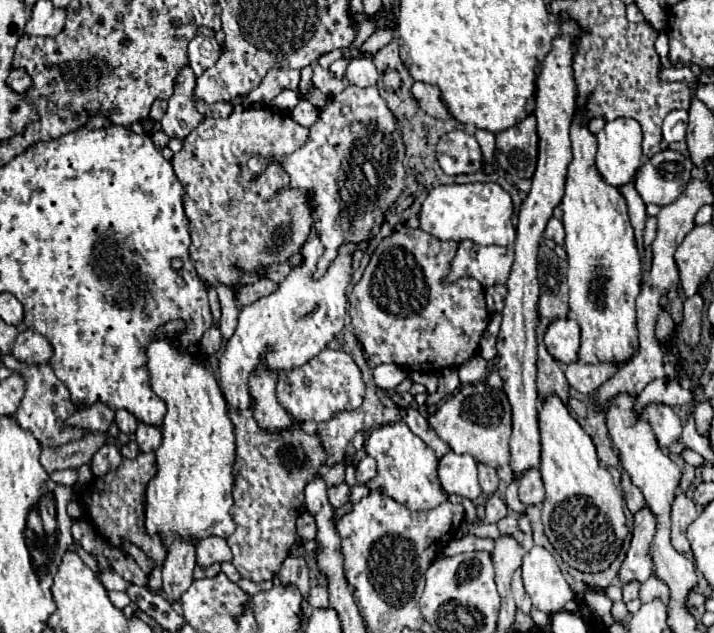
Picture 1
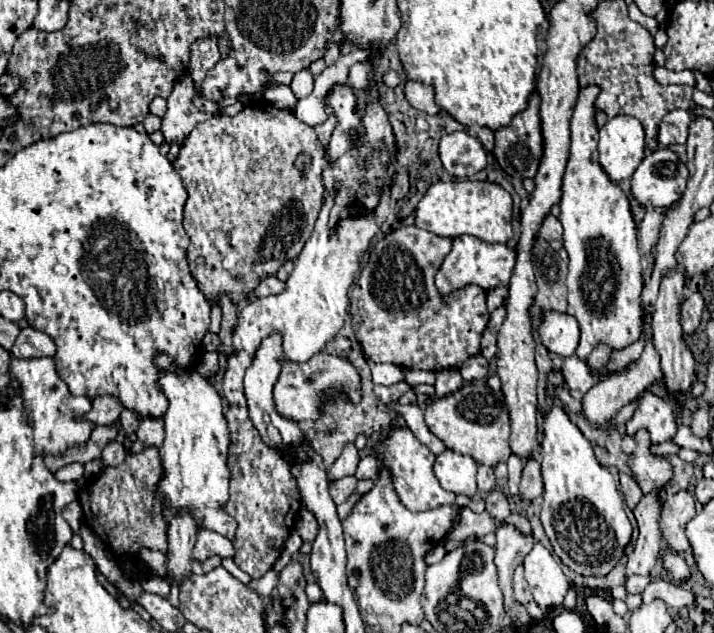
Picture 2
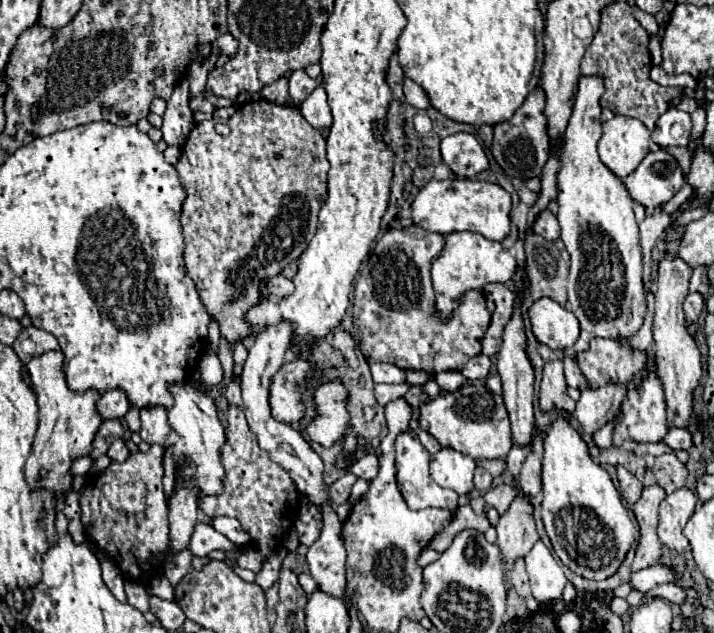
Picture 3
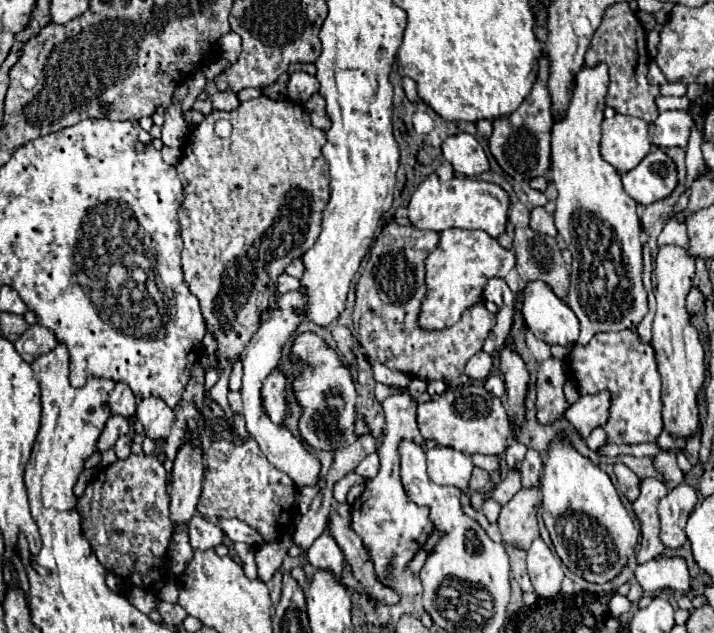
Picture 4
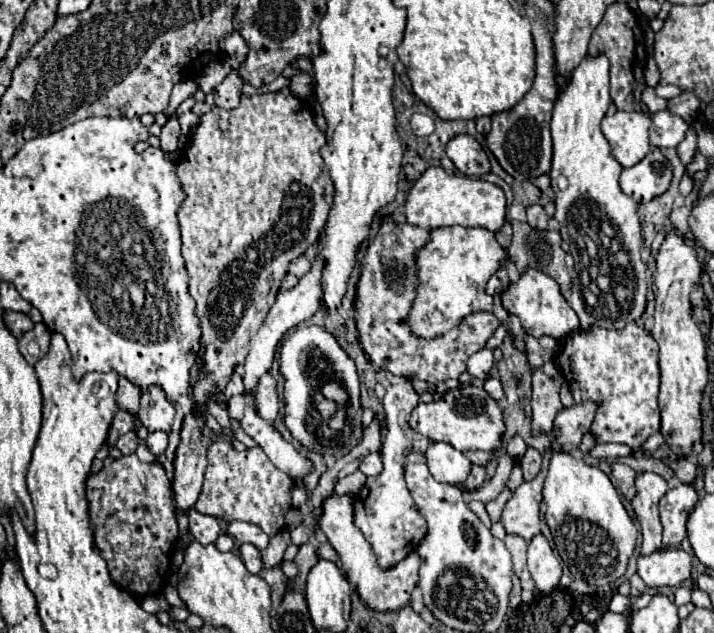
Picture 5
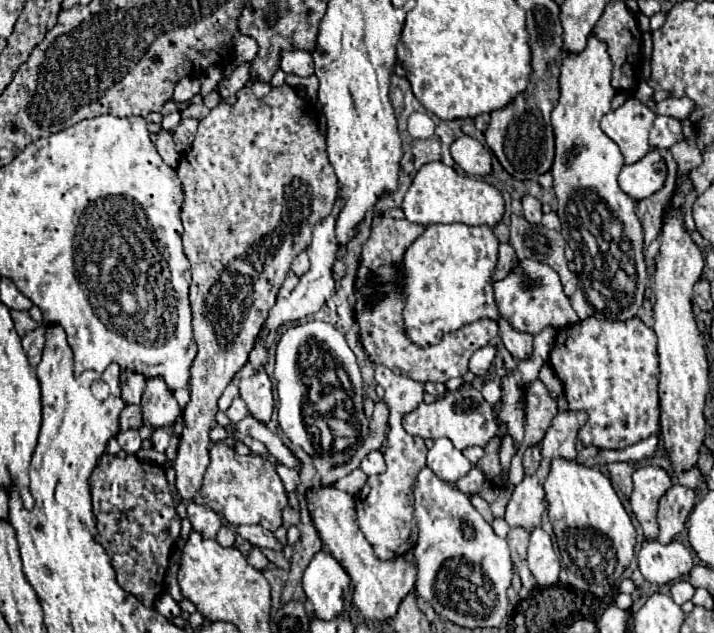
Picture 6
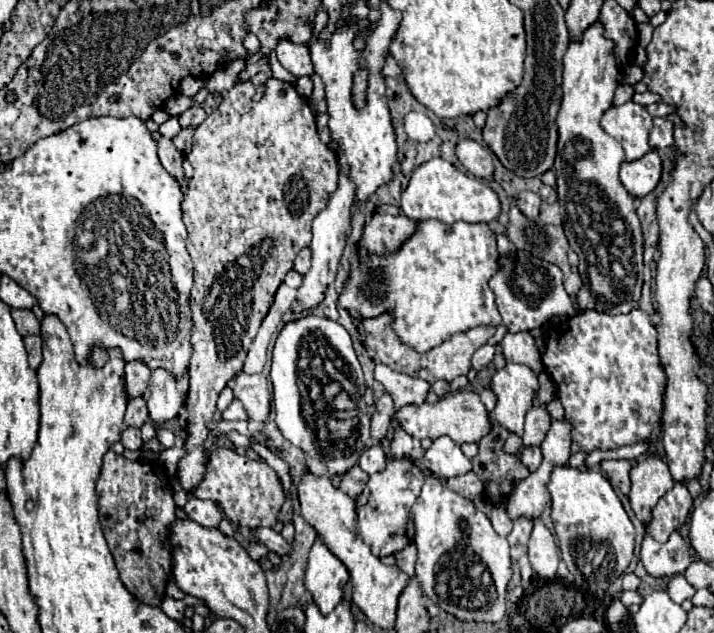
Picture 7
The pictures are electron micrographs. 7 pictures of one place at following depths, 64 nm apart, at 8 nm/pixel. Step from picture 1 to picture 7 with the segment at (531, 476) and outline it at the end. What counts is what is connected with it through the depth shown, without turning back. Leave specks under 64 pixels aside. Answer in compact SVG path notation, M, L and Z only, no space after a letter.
M524 446L520 452L520 458L524 462L524 466L528 466L530 472L534 472L538 468L538 464L542 462L542 452L540 446Z

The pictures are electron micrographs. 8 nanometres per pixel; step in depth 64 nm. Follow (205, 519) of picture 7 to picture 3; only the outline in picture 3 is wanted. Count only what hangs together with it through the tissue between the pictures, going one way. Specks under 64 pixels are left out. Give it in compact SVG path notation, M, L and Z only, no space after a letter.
M196 522L188 548L194 552L194 556L204 558L212 550L224 550L224 552L228 552L228 550L234 550L236 546L224 534L220 534L218 530L214 530L212 524Z

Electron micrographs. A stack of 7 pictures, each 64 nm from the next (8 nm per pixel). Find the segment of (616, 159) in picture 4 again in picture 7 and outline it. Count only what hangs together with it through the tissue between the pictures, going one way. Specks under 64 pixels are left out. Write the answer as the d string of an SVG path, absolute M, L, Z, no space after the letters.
M632 100L622 106L612 106L604 112L600 124L612 138L622 144L626 160L632 162L650 152L648 134L652 128L652 116L644 106Z

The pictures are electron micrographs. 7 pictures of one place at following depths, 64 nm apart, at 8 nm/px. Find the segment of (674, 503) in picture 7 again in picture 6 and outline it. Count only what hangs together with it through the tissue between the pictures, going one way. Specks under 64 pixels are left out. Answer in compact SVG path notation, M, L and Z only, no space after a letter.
M674 484L660 498L660 504L658 504L658 528L660 528L658 542L660 544L670 544L684 530L688 514L694 508L694 502L696 502L694 490L682 484Z

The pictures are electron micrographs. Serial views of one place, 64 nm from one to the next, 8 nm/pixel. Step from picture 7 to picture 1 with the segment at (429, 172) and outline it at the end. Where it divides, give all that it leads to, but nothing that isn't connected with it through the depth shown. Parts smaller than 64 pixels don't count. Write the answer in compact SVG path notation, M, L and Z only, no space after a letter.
M438 184L420 208L420 228L440 240L472 240L476 244L510 246L516 238L512 226L512 198L498 184Z

